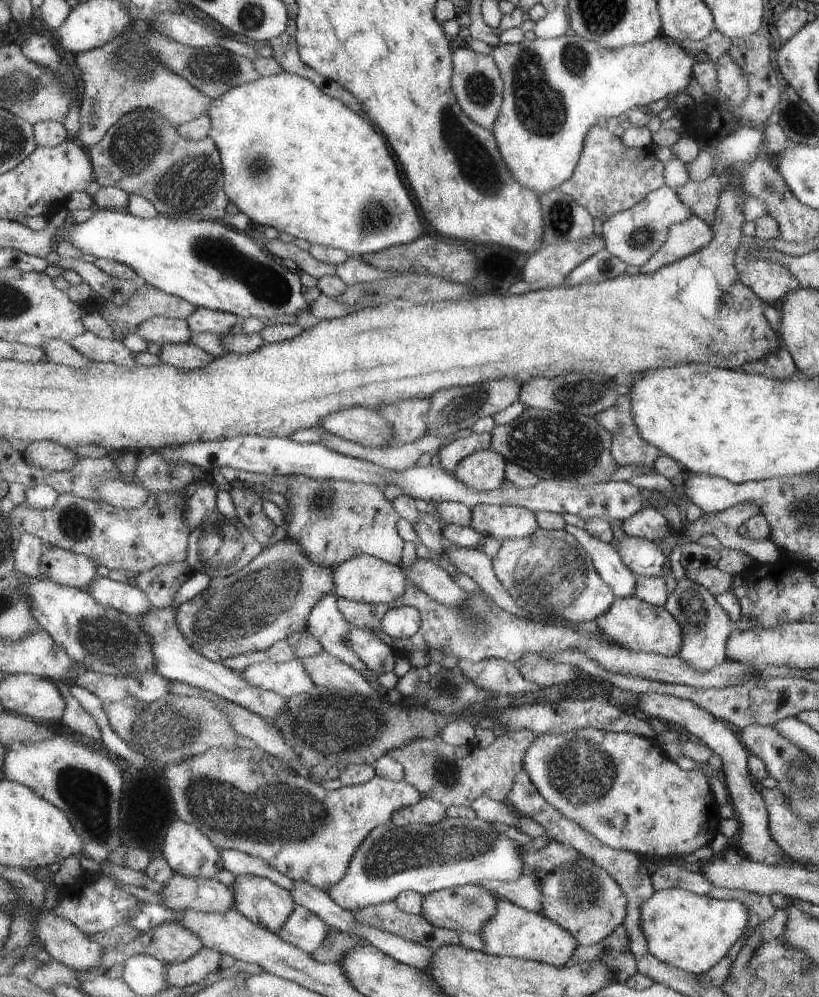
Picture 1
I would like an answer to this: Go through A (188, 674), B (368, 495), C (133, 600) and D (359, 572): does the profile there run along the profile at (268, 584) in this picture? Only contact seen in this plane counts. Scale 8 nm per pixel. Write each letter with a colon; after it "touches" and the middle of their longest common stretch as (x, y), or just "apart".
A: touches (186, 636)
B: touches (307, 554)
C: apart
D: touches (334, 579)

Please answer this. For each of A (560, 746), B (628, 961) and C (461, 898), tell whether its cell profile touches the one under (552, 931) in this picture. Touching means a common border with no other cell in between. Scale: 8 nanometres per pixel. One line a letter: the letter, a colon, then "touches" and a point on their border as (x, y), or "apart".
A: apart
B: touches (571, 955)
C: touches (490, 917)

